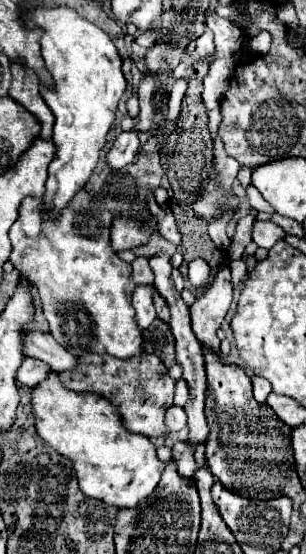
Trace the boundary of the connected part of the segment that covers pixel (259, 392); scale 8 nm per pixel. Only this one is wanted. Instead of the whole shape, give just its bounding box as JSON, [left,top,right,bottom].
[252,376,272,402]

